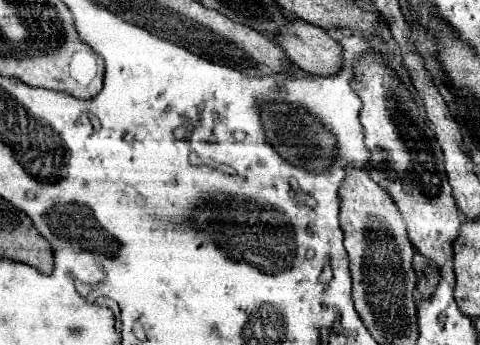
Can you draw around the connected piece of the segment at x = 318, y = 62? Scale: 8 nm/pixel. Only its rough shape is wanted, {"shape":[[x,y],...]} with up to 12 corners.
{"shape":[[301,19],[275,37],[299,69],[335,75],[343,47]]}

